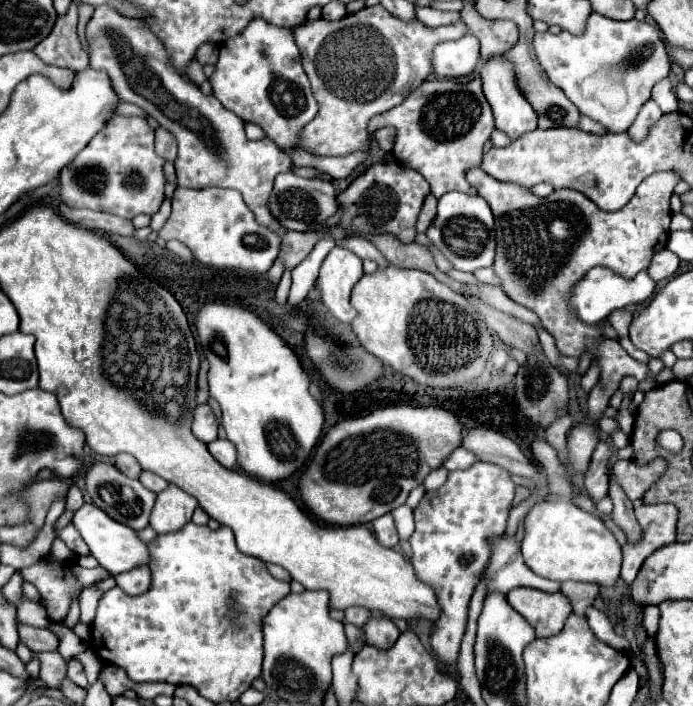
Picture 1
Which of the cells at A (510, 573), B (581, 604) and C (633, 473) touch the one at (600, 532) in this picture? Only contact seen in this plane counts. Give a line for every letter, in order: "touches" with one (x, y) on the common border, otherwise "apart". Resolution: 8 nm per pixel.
A: touches (531, 569)
B: touches (584, 581)
C: apart

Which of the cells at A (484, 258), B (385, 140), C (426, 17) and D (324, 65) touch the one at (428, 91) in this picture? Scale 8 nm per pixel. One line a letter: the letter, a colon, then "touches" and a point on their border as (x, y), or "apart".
A: touches (457, 191)
B: touches (395, 133)
C: apart
D: touches (396, 105)

